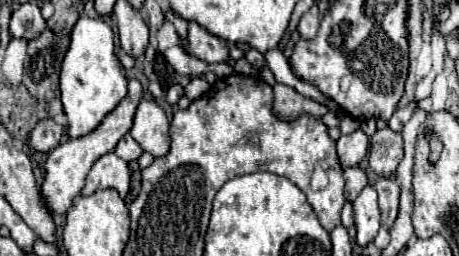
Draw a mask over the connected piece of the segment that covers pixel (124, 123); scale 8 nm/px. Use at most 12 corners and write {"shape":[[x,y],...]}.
{"shape":[[141,83],[91,133],[57,145],[41,199],[65,215],[91,163],[131,129]]}

